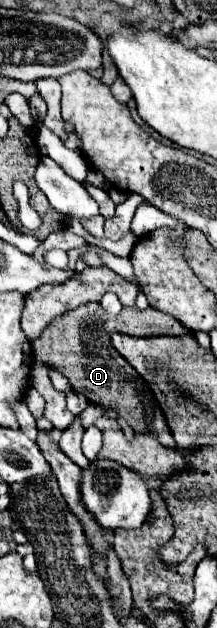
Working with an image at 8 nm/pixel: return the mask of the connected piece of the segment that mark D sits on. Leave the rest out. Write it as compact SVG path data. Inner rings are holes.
M90 302L70 312L64 312L62 316L56 316L44 328L42 336L32 342L32 352L38 362L44 362L64 374L70 380L72 390L84 394L88 402L112 408L120 418L124 418L132 426L134 432L150 432L162 446L174 448L174 436L150 386L112 346L110 338L114 332L126 336L184 336L190 330L182 328L182 324L174 320L174 316L154 308L122 308L120 314L114 316L108 314L100 304Z

